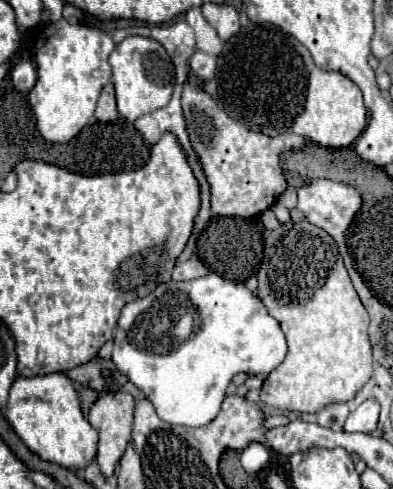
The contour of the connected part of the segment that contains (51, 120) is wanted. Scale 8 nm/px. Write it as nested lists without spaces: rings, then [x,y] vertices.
[[[67,19],[49,23],[35,45],[37,83],[29,91],[29,105],[37,119],[37,129],[45,141],[67,143],[91,119],[103,85],[111,79],[109,55],[115,43],[111,35],[89,25],[71,25]]]

